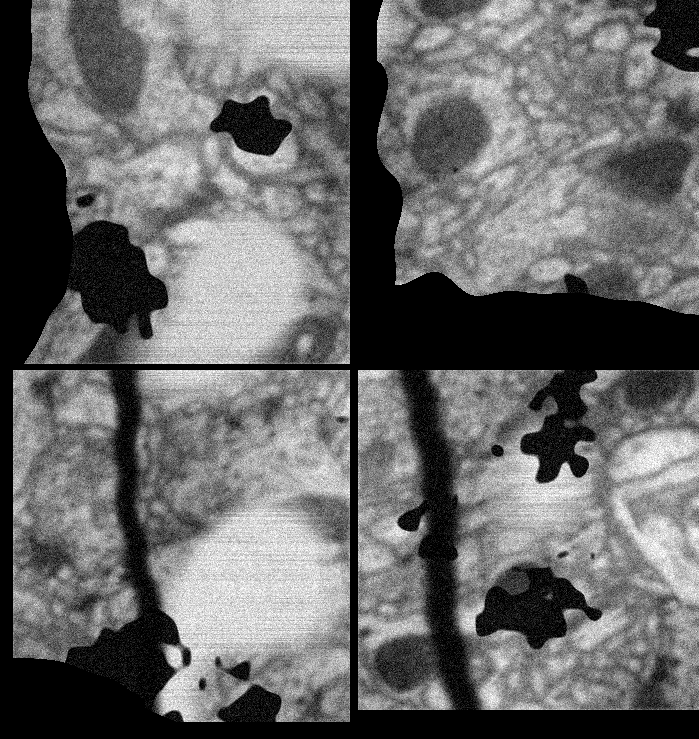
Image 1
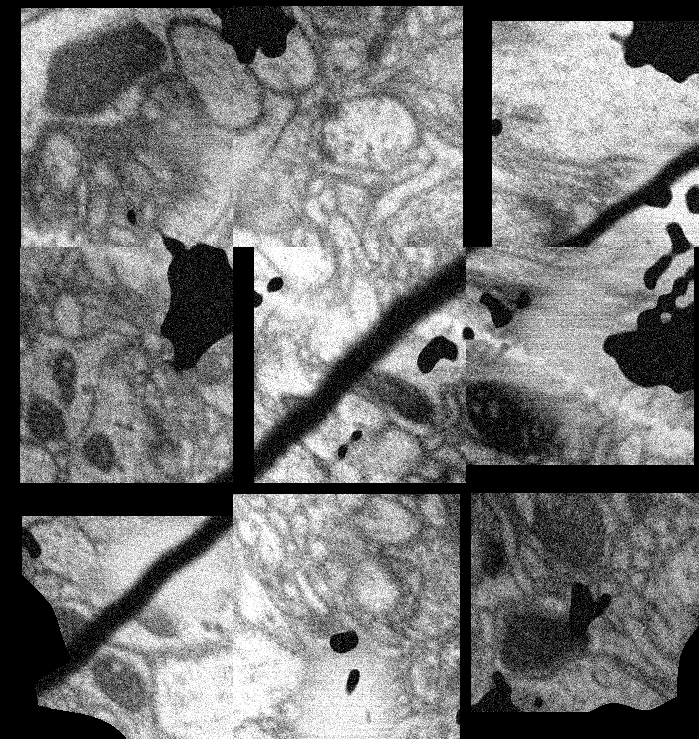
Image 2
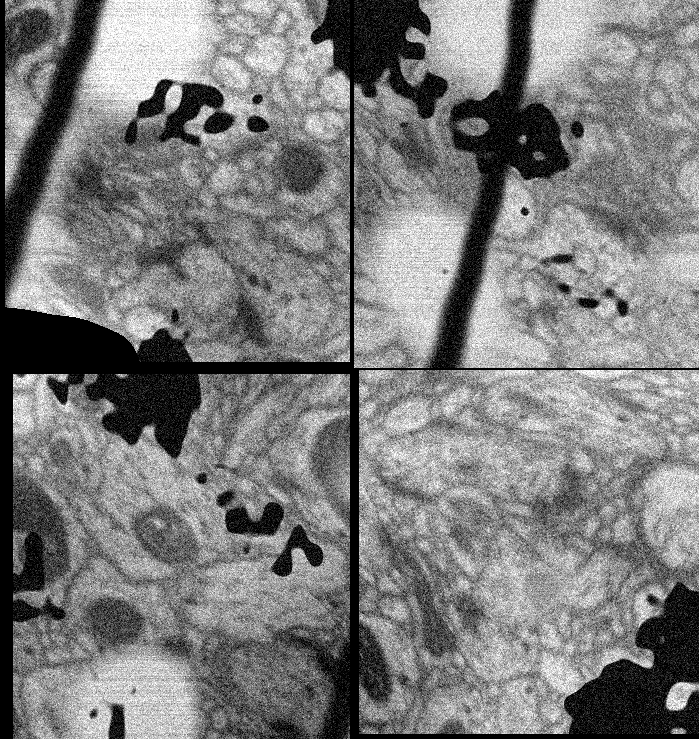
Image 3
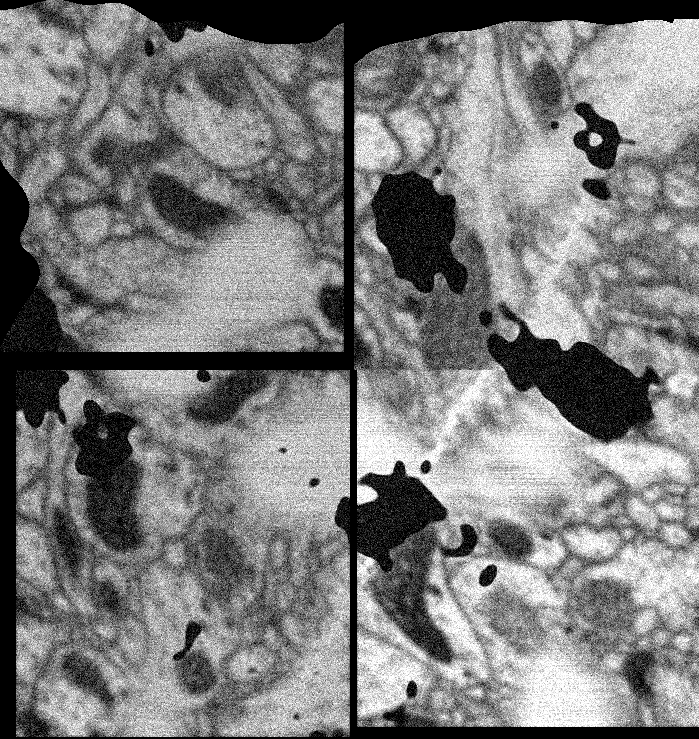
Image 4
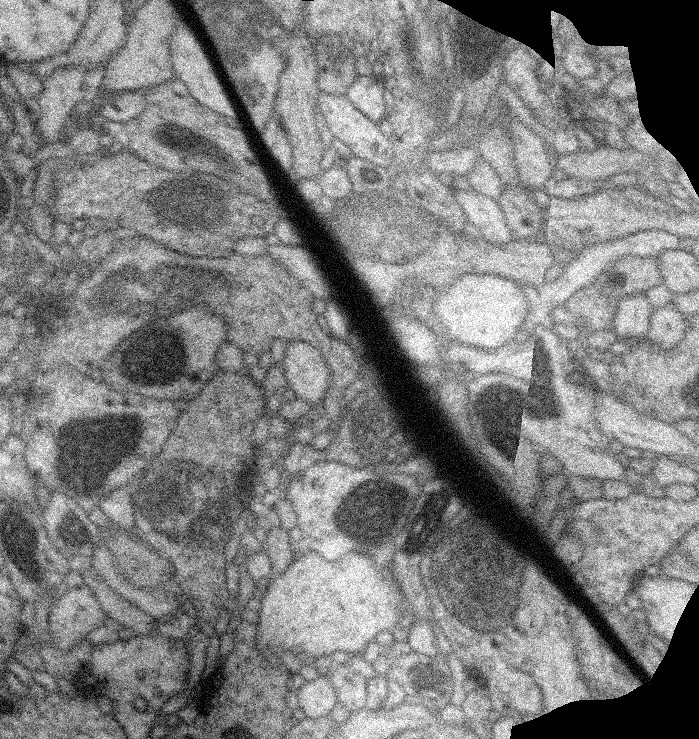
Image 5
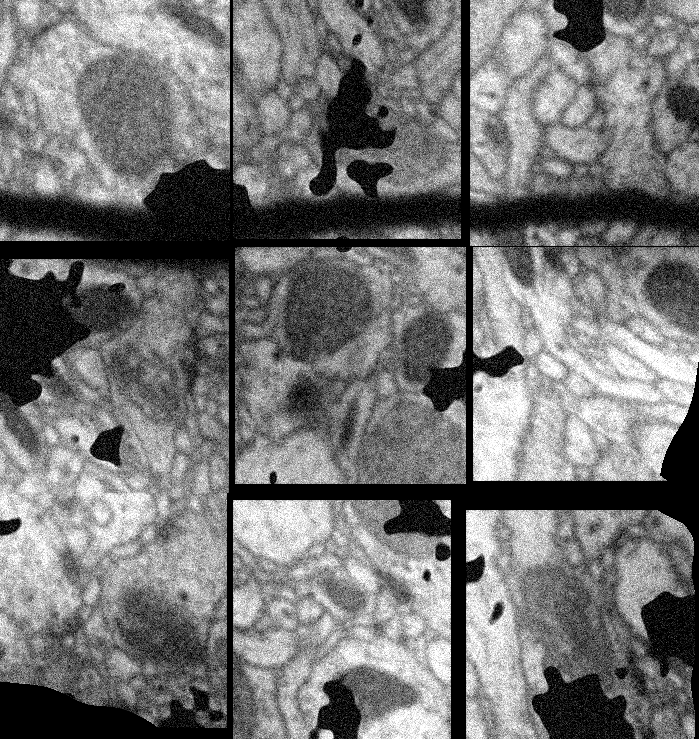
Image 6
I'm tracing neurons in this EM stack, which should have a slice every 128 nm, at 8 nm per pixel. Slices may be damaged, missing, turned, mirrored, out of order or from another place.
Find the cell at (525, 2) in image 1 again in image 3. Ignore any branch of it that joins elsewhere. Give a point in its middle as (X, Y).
(266, 54)

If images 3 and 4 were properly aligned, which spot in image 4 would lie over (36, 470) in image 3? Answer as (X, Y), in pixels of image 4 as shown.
(86, 634)

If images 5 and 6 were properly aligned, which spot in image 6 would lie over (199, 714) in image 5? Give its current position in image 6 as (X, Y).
(144, 566)

